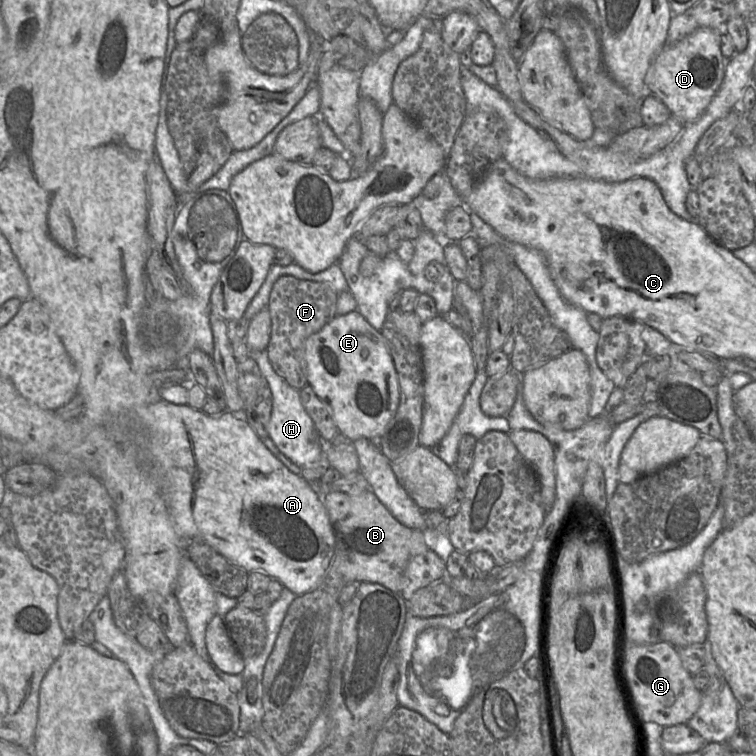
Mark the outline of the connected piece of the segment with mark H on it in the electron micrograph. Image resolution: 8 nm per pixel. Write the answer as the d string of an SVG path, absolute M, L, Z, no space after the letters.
M249 351L255 360L262 376L266 379L272 394L272 409L268 423L268 434L278 450L291 462L300 468L317 466L330 467L324 460L326 444L330 443L321 438L312 419L305 411L299 390L293 388L271 366L267 351Z

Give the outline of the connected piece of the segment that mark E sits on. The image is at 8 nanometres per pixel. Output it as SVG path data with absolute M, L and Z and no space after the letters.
M358 310L335 315L305 341L307 384L328 406L338 431L351 441L381 436L395 416L399 400L399 382L393 359L381 332L372 327Z

